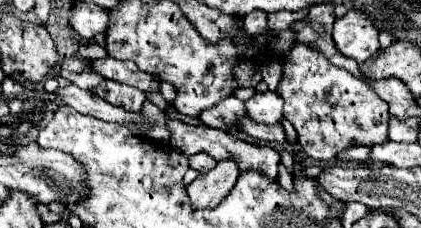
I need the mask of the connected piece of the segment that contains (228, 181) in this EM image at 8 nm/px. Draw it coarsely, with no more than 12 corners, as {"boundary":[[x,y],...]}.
{"boundary":[[232,160],[188,184],[194,208],[218,206],[234,188],[240,168]]}

